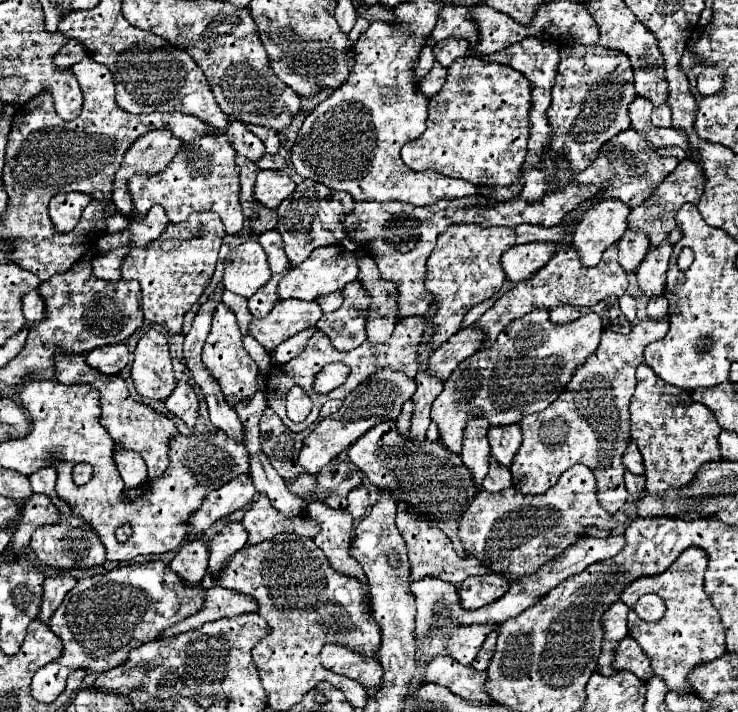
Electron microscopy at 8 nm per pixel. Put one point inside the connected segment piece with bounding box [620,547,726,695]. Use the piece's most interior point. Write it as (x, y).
(690, 634)

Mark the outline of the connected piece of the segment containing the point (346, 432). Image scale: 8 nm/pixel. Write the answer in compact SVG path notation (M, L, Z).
M382 369L374 373L366 383L358 385L344 405L332 413L330 417L316 423L316 427L310 431L310 435L304 439L304 447L300 451L298 463L308 473L318 473L322 467L326 467L334 457L338 457L344 449L348 449L358 437L362 437L368 429L382 421L394 421L402 409L402 403L408 401L416 391L416 381L406 379L400 371Z

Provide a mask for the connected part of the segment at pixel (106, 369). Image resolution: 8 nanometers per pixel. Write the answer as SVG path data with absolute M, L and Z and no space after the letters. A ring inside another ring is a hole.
M116 343L116 345L96 347L94 351L90 351L86 355L86 359L94 369L98 369L106 375L116 375L126 367L128 355L130 355L128 345L126 343Z

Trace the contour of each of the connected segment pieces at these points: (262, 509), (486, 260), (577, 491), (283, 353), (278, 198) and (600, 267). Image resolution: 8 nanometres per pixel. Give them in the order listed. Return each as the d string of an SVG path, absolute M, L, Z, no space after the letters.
M260 495L260 499L250 505L242 519L242 525L248 531L248 545L258 545L282 533L296 533L304 537L314 537L318 533L318 525L310 523L306 519L306 513L294 515L294 519L286 519L286 515L278 515L278 511L272 511L264 495Z
M454 223L442 235L438 235L436 249L426 261L426 291L432 293L436 313L428 319L434 329L428 347L436 351L444 341L462 329L466 313L496 295L504 285L504 271L500 267L500 257L504 251L516 245L514 227L480 227L476 223Z
M574 465L564 471L558 483L544 495L528 497L514 487L500 493L480 491L460 519L458 539L466 555L476 557L490 573L506 575L510 581L520 581L526 575L534 575L542 565L550 563L564 549L574 545L588 527L614 529L624 521L624 511L612 515L594 503L592 471Z
M316 327L306 329L295 336L282 342L271 354L276 354L276 362L286 363L299 355L304 350L306 339L310 339L310 333L314 333Z
M258 171L254 197L262 205L276 209L294 189L296 183L290 179L286 171Z
M562 245L558 249L558 253L534 277L530 277L528 281L518 283L512 291L504 293L494 303L494 307L490 307L474 323L474 329L480 329L484 333L484 341L480 345L480 351L492 347L494 341L496 341L496 337L498 337L498 333L510 321L524 317L526 313L530 313L536 307L540 307L540 309L552 309L556 305L584 305L584 307L592 307L594 303L598 303L600 299L606 299L610 295L622 297L626 293L628 279L626 279L626 273L622 271L622 267L618 265L616 257L618 257L618 247L616 245L614 247L608 247L604 251L604 255L602 255L602 261L596 267L586 269L586 267L582 267L582 263L580 263L578 253L574 251L574 247Z

